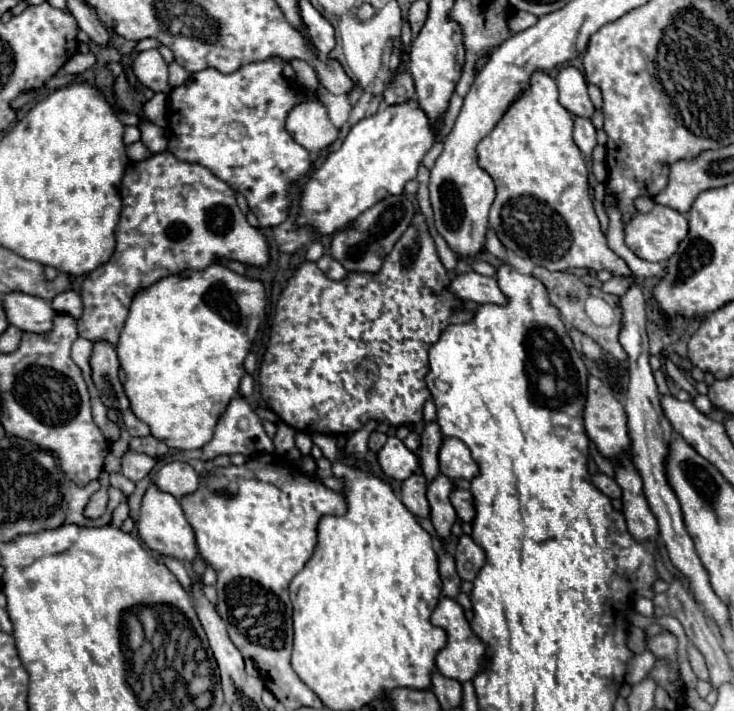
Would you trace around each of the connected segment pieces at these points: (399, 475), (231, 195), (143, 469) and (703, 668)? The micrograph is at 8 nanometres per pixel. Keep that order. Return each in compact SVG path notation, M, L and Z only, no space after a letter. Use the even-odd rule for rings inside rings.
M389 436L385 446L377 452L377 462L379 462L383 474L387 474L389 478L395 478L399 482L409 478L419 466L417 456L411 450L407 450L405 444L395 436Z
M167 150L153 154L147 160L129 164L121 184L121 200L123 200L123 210L121 210L121 220L115 228L117 236L115 252L107 264L99 266L83 280L83 292L81 292L83 316L77 320L81 338L87 338L91 342L103 340L115 346L135 292L139 288L147 288L149 284L157 282L163 276L179 274L187 268L203 270L213 262L215 256L225 256L253 266L265 266L269 262L267 240L257 228L249 226L247 218L241 214L237 206L235 192L223 180L215 178L205 166L181 162Z
M127 450L125 456L123 456L123 470L121 470L121 474L127 476L129 480L133 480L133 482L139 482L153 468L155 468L155 460L153 458L149 458L147 454L135 454L135 452Z
M694 650L688 653L688 659L692 670L698 677L698 679L710 681L709 672L703 655L700 652L698 652L698 650Z

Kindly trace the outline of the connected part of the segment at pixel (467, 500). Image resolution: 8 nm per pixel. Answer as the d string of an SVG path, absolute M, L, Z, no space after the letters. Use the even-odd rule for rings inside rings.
M455 488L449 498L451 498L451 504L453 504L457 516L459 516L463 522L471 522L473 516L475 516L471 492L469 492L469 490L461 490L461 488Z

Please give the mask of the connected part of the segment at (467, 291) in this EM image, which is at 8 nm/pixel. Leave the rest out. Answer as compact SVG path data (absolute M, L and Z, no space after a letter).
M477 272L455 274L451 278L451 290L465 302L499 302L499 306L503 306L503 292L499 290L499 286L495 286L495 278L487 278Z

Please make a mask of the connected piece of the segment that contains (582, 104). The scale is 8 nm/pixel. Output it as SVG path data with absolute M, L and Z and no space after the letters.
M565 66L559 70L555 82L557 82L557 90L559 90L559 102L571 114L591 118L593 104L587 94L585 76L575 66Z

